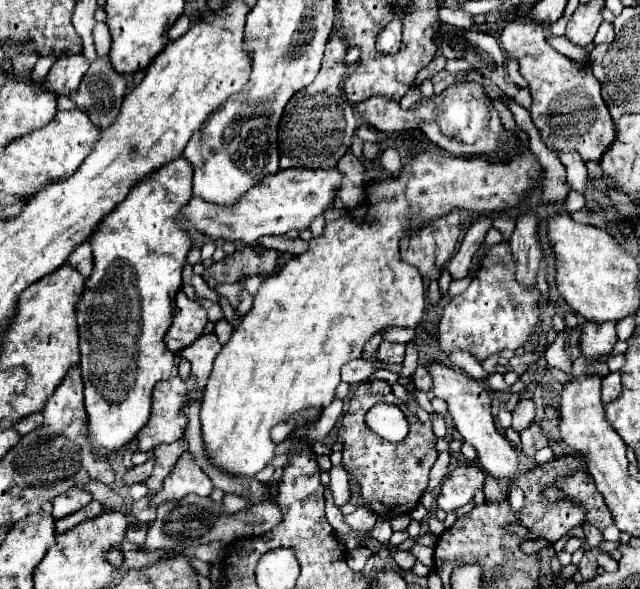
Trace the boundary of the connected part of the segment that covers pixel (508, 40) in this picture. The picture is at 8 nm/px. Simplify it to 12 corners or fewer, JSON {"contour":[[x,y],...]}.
{"contour":[[538,22],[502,48],[530,84],[548,148],[600,160],[614,124],[588,62],[556,52]]}

